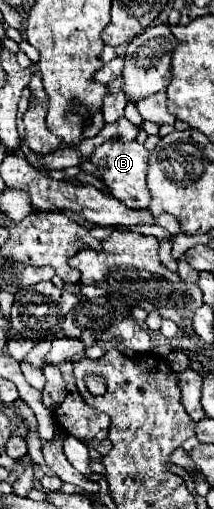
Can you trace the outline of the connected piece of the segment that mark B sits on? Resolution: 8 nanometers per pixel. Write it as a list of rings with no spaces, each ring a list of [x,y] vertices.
[[[108,141],[104,145],[100,145],[98,149],[94,149],[92,159],[96,161],[96,165],[100,165],[100,175],[104,179],[104,183],[108,185],[110,193],[120,199],[126,207],[130,209],[147,209],[150,202],[150,194],[144,183],[144,171],[148,165],[148,149],[144,145],[140,145],[138,141],[132,143],[120,143],[120,141]]]

